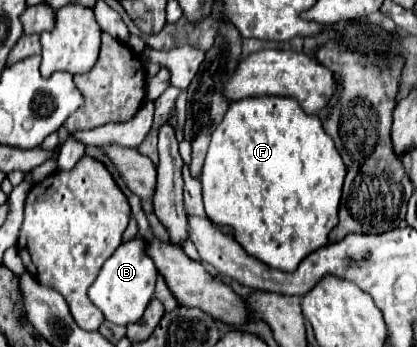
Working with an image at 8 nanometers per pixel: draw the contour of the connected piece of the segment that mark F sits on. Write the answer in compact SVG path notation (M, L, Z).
M261 96L231 102L221 124L213 130L205 156L201 184L207 216L235 230L235 240L271 268L291 272L313 250L327 244L327 234L337 226L337 210L345 180L345 164L325 134L317 116L309 116L293 98Z

